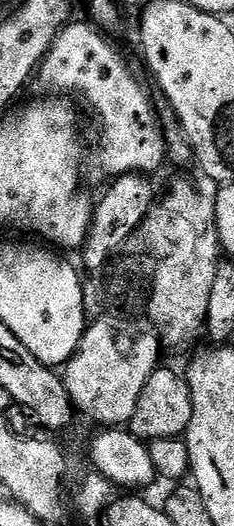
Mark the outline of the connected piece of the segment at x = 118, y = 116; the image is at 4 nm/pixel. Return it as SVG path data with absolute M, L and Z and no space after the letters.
M70 22L57 35L51 50L42 58L35 71L35 84L37 82L45 91L42 93L60 94L74 101L81 100L80 107L85 107L97 119L97 128L101 131L101 145L97 148L97 168L103 175L116 178L125 176L128 172L153 174L153 171L167 160L166 125L161 124L161 116L157 113L144 82L137 77L136 70L121 57L120 50L109 41L112 39L92 23L84 23Z

